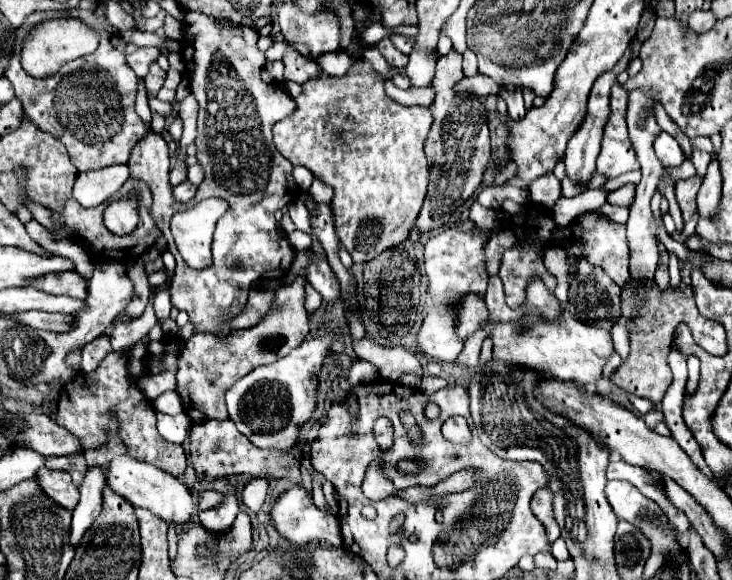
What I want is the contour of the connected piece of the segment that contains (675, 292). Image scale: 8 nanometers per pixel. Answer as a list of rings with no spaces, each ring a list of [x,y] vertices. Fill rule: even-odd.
[[[689,260],[681,262],[681,284],[677,288],[667,288],[659,290],[655,280],[633,280],[627,278],[627,282],[621,286],[621,316],[627,318],[627,332],[629,332],[629,344],[631,344],[631,354],[625,364],[611,376],[611,382],[623,388],[629,394],[647,398],[655,404],[659,404],[673,382],[673,376],[669,372],[667,364],[667,354],[671,346],[671,336],[675,328],[685,322],[685,324],[709,324],[709,320],[701,318],[697,312],[691,288],[691,264]]]

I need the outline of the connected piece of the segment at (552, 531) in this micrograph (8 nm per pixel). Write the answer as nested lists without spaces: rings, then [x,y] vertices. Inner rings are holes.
[[[547,486],[537,490],[533,494],[531,508],[533,508],[533,514],[539,518],[539,522],[545,526],[547,538],[553,544],[559,538],[559,526],[557,526],[557,522],[553,518],[553,492]]]

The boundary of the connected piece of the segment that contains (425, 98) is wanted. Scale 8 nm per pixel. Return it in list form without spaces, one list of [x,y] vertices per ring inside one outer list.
[[[389,80],[389,82],[385,84],[385,88],[387,88],[387,94],[393,96],[393,100],[397,100],[397,102],[401,102],[401,104],[419,104],[419,106],[429,108],[429,106],[433,104],[433,100],[435,100],[435,90],[433,90],[433,86],[429,86],[429,88],[401,90],[401,88],[397,88],[397,86]]]

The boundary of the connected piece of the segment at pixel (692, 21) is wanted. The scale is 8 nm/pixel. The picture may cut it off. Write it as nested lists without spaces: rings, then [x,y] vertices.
[[[699,10],[699,12],[693,12],[691,16],[689,16],[689,26],[695,30],[695,32],[707,32],[709,28],[713,28],[713,24],[715,24],[715,16],[713,16],[713,12],[711,10]]]

